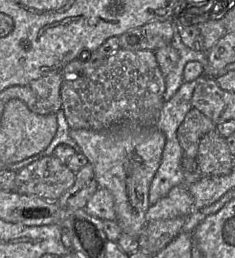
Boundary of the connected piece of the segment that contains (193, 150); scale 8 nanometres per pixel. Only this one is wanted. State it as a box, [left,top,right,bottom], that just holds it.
[177,108,216,159]

